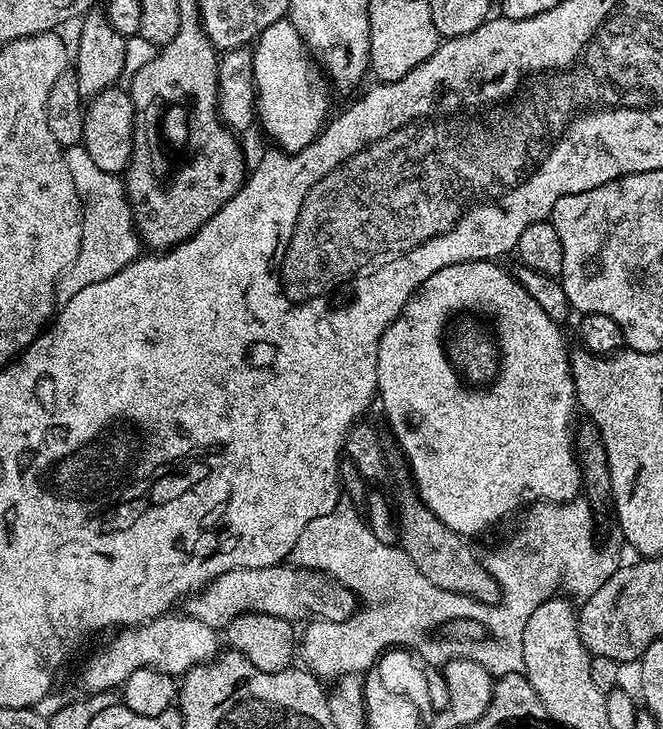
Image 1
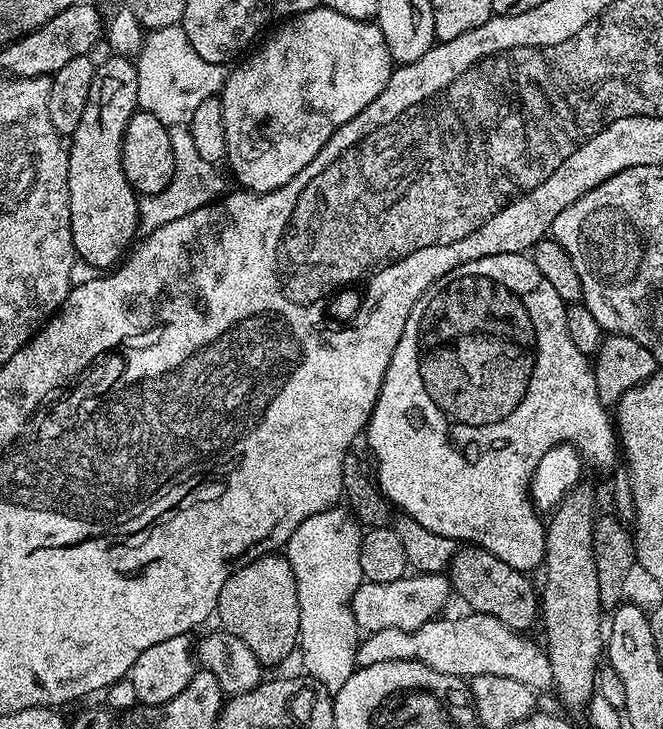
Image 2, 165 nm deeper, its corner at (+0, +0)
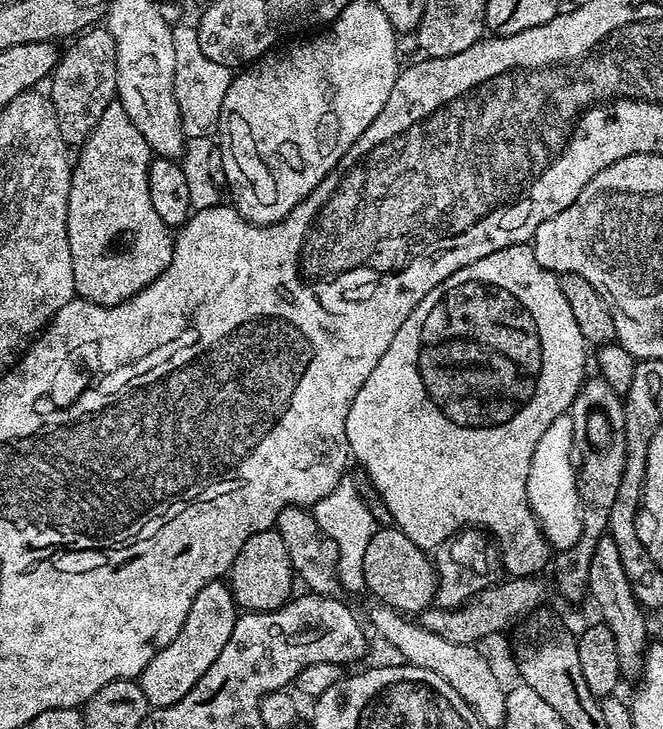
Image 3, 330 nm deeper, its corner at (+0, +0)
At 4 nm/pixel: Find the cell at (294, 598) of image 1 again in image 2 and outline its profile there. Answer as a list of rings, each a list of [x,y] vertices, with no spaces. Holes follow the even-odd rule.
[[[408,574],[402,579],[388,583],[363,581],[354,594],[351,610],[356,618],[357,627],[363,633],[369,634],[387,628],[400,628],[412,632],[435,619],[451,596],[451,584],[447,575]]]

